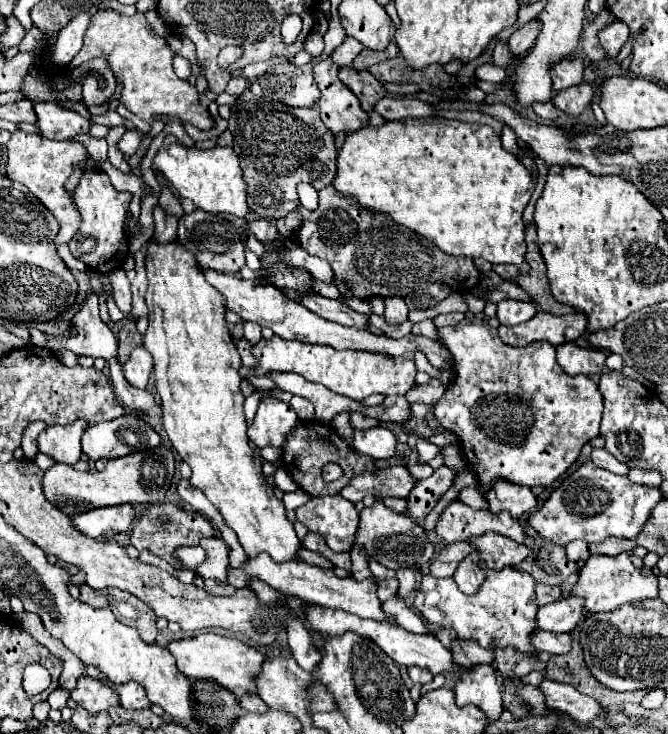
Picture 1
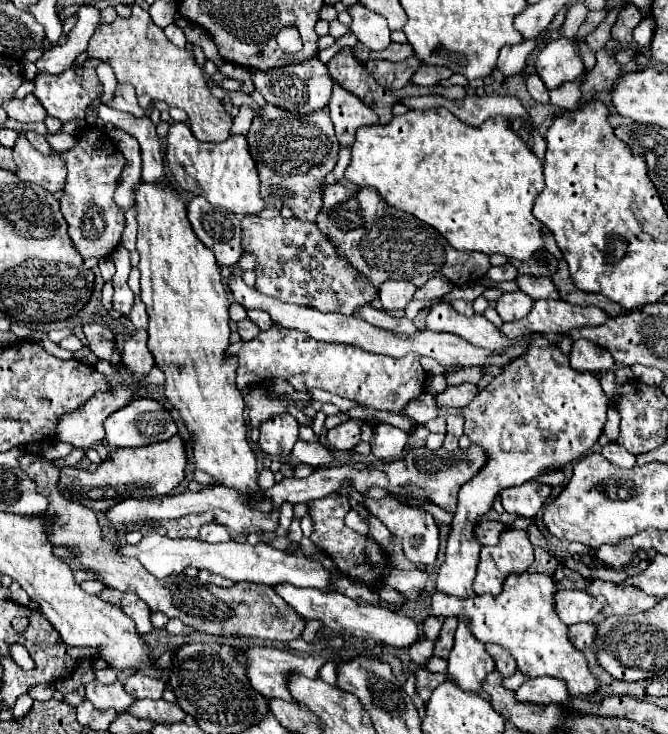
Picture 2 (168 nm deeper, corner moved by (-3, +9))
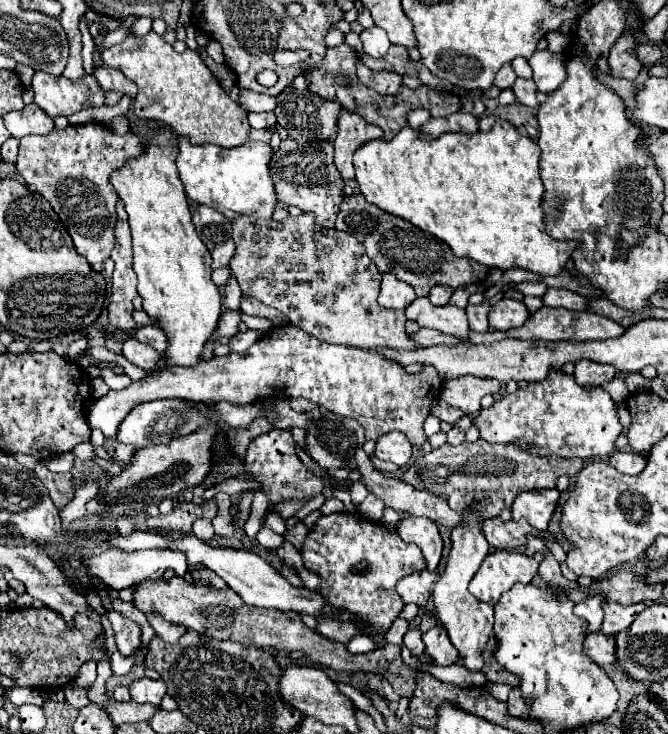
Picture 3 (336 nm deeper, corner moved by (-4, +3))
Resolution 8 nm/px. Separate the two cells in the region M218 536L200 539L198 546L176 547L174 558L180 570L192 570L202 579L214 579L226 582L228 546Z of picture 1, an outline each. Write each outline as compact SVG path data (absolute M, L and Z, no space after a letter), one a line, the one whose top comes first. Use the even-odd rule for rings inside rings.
M218 536L205 537L200 539L200 545L207 553L207 561L199 567L197 575L202 579L214 579L220 582L226 582L226 569L228 558L228 546L224 544L222 538Z
M199 545L176 547L173 556L178 562L180 570L192 570L192 572L196 573L199 567L208 559L207 553Z

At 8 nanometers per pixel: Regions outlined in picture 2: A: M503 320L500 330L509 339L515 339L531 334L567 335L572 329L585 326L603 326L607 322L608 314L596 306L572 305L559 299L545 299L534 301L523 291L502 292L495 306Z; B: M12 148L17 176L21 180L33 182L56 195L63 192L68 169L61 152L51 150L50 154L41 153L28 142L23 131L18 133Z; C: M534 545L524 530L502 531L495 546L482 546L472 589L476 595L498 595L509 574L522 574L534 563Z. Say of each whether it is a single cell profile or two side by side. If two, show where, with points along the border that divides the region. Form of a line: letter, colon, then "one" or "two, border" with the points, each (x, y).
A: two, border (534, 301), (530, 311), (524, 316), (503, 322)
B: one
C: one

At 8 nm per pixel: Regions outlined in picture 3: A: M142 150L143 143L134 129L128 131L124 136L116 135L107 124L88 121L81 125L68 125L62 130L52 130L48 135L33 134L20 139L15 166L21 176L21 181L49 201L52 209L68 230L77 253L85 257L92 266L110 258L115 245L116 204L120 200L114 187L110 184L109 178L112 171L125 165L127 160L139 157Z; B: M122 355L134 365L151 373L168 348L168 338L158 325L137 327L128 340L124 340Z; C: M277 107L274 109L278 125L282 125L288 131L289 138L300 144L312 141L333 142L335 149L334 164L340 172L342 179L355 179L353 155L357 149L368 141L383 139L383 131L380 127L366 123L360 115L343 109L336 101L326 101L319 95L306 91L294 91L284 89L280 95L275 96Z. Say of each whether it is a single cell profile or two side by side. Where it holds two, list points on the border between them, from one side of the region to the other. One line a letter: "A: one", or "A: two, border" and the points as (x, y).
A: one
B: two, border (132, 334), (140, 341), (150, 344), (161, 355)
C: two, border (343, 109), (339, 114), (333, 142)

